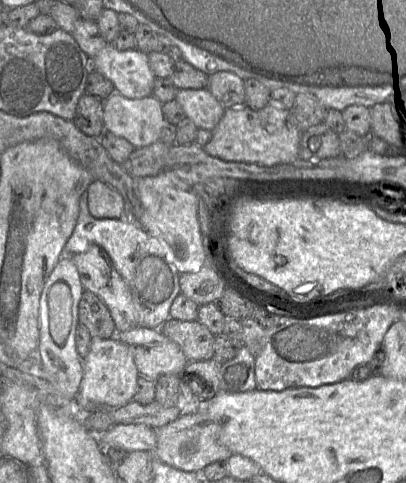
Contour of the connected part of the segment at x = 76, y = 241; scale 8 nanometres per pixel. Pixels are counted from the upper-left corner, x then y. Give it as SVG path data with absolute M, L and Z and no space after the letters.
M82 194L79 199L79 213L76 225L65 244L63 256L72 257L77 253L86 251L92 245L98 245L106 251L113 266L128 287L134 305L135 325L138 327L160 329L170 318L170 307L172 302L181 293L179 285L180 273L176 266L168 260L166 252L160 242L149 235L136 221L94 218L88 209L87 194Z

